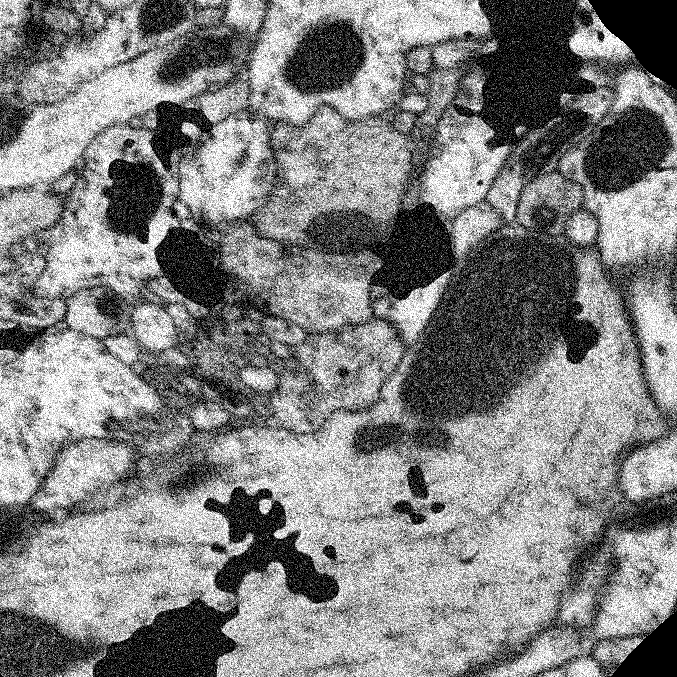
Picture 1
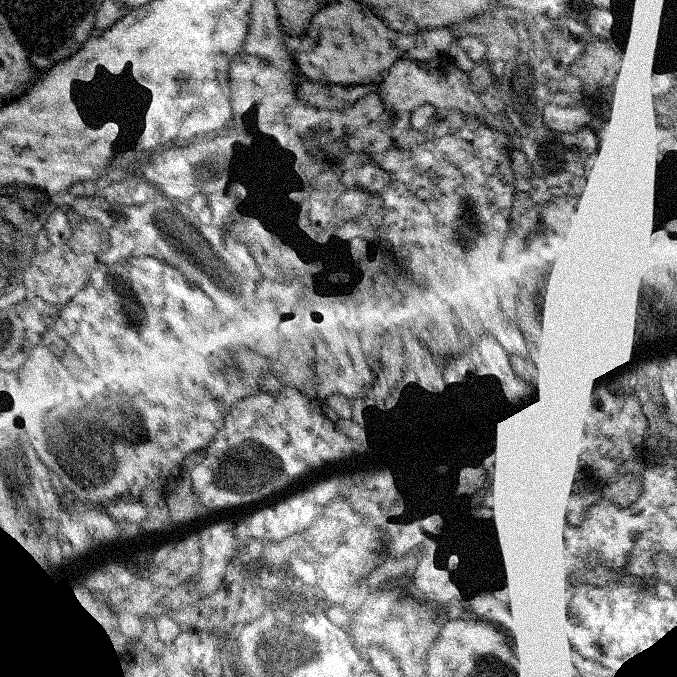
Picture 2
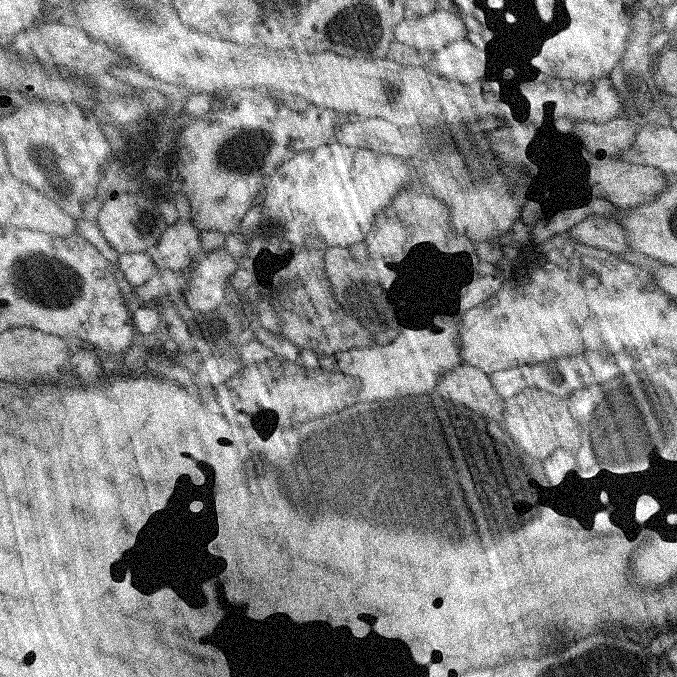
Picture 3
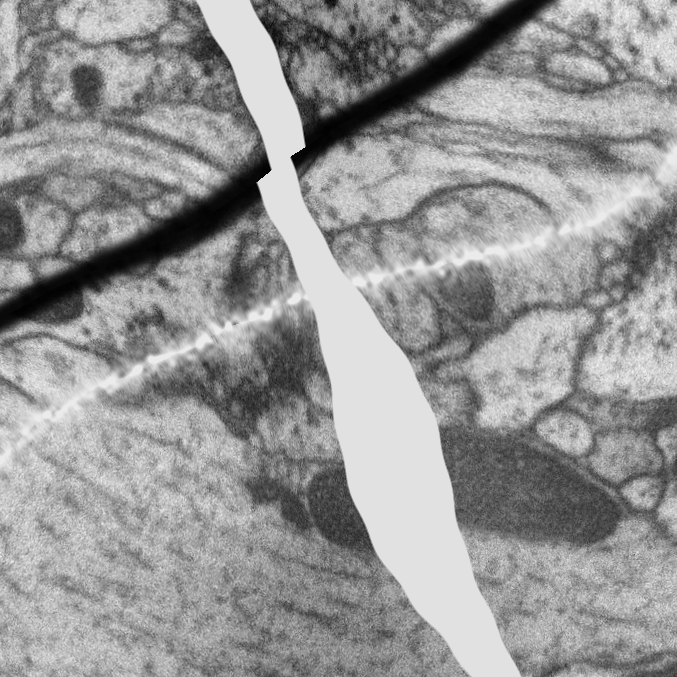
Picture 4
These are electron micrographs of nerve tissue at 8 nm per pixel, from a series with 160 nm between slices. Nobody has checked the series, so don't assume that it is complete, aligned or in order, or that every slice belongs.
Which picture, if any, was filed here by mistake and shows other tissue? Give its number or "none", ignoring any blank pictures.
2

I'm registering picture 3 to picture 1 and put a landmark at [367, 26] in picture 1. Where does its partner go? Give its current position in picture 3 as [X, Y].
[515, 178]

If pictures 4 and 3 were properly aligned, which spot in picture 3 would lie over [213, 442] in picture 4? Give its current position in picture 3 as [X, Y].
[184, 427]

